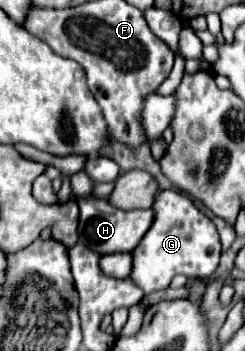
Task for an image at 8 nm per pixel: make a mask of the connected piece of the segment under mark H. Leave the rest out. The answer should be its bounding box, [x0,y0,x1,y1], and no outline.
[76,197,154,253]

